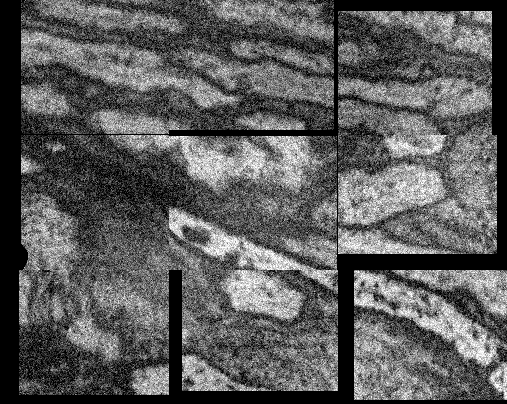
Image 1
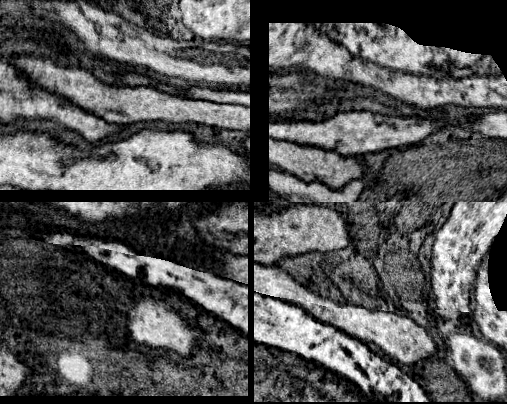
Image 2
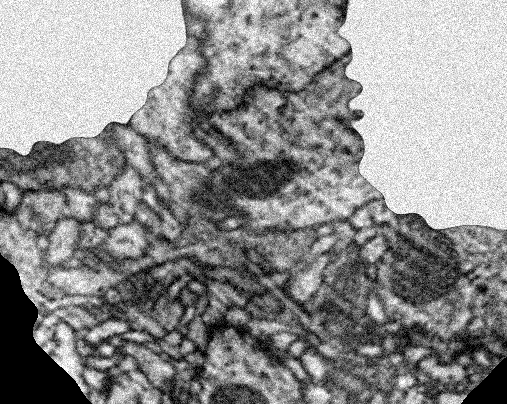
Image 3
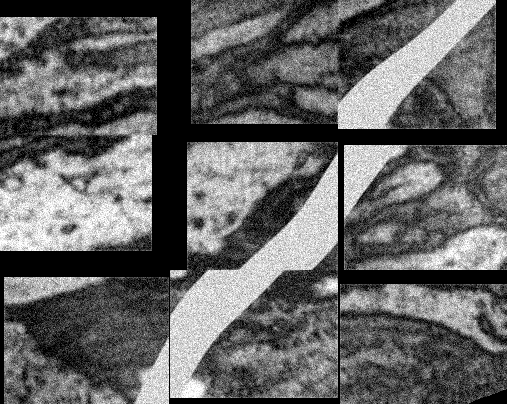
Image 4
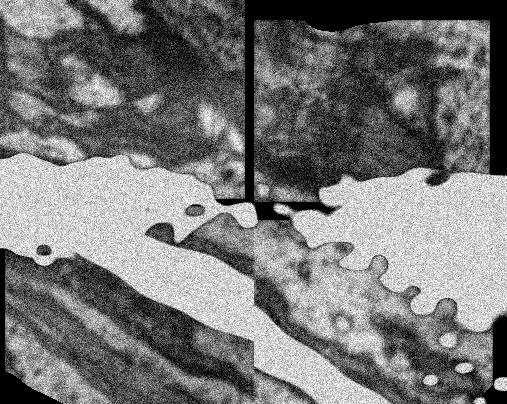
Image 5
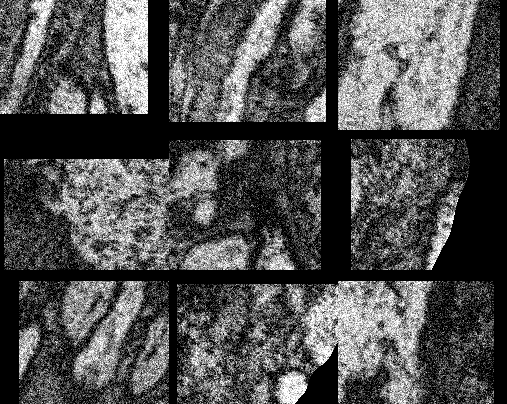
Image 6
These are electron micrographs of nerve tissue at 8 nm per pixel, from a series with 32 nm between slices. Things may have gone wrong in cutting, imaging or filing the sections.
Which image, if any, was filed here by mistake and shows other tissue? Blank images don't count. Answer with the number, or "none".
3

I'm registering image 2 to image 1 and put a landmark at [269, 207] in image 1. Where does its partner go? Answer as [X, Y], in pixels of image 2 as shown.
[146, 214]

